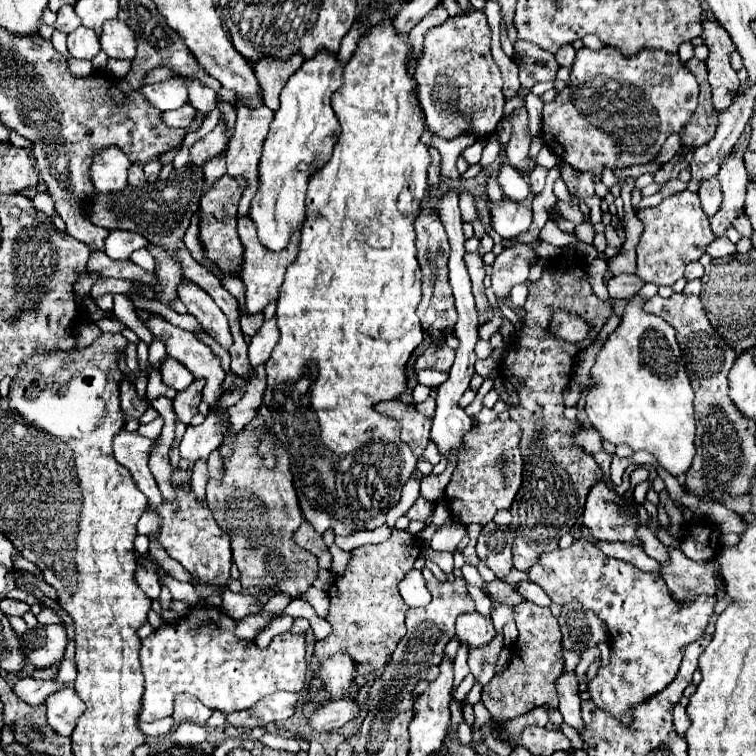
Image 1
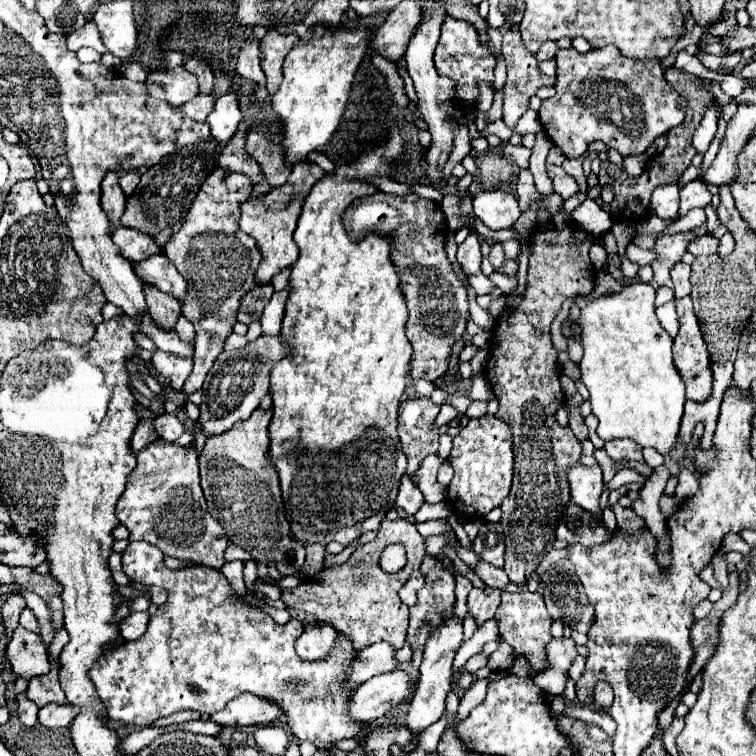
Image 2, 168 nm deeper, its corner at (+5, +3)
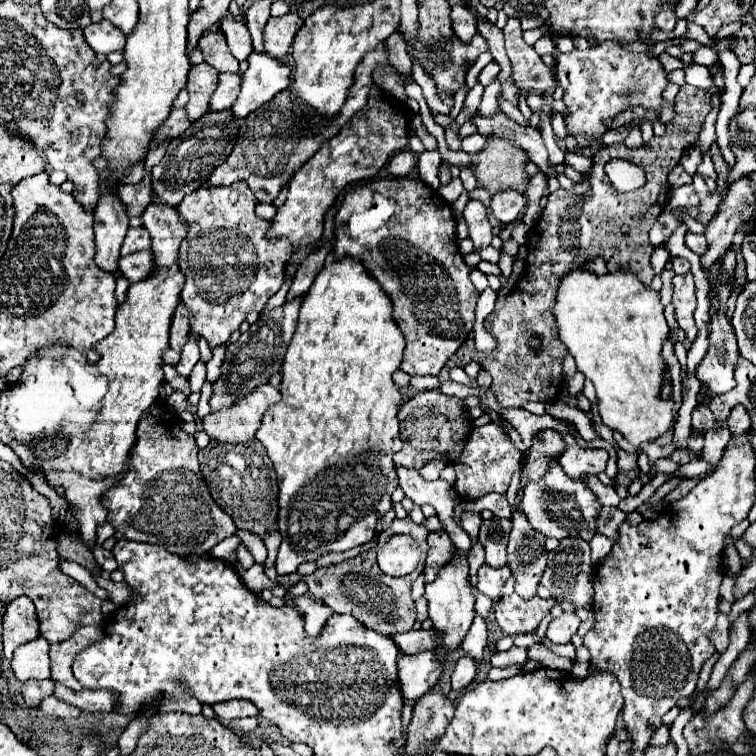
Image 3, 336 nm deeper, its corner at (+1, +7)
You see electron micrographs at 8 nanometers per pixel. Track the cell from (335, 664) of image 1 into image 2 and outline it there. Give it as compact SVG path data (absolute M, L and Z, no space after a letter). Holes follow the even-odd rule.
M308 626L304 628L304 634L296 640L296 654L300 660L306 662L318 662L326 660L336 650L336 630L326 626Z

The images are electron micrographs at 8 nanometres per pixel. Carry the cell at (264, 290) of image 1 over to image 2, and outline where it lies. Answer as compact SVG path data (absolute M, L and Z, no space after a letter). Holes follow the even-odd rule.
M304 162L304 164L296 164L292 168L292 174L288 176L286 184L278 186L278 188L270 188L270 192L262 194L260 198L258 196L252 196L248 198L246 202L240 204L240 228L250 234L256 244L258 244L258 250L262 254L262 260L258 264L258 270L254 274L254 282L258 286L264 286L264 284L270 284L272 278L288 268L290 264L296 262L298 258L298 248L292 240L292 234L296 230L296 220L300 216L300 208L302 208L302 198L306 196L306 192L312 188L312 184L316 184L326 172L314 164L314 162Z

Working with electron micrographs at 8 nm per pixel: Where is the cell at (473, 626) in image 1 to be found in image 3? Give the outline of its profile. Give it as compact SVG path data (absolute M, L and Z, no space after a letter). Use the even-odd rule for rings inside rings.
M482 564L478 570L478 590L484 592L486 596L490 596L494 602L500 600L500 592L504 582L510 578L510 570L506 566L502 568L490 568L488 564Z

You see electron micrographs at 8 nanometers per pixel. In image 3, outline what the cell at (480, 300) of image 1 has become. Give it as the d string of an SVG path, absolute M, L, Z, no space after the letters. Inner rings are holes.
M468 202L464 210L464 220L470 230L470 238L474 242L474 248L490 244L492 240L492 226L486 216L486 208L482 202Z

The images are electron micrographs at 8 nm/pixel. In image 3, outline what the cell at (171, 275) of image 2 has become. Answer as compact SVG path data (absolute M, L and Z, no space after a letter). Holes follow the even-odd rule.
M144 250L144 252L136 252L136 254L128 254L120 258L118 272L130 282L138 282L138 280L144 280L152 272L152 264L154 264L152 252Z

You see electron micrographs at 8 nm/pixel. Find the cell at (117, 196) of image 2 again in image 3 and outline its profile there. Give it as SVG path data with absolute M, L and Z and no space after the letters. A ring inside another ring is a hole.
M114 192L102 194L98 198L94 212L94 232L96 232L94 262L100 270L110 274L116 272L126 230L128 230L126 206Z

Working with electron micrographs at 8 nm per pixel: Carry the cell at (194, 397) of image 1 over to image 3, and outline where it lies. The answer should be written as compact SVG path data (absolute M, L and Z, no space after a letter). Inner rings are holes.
M236 182L232 186L220 186L220 188L202 186L190 196L184 196L184 200L178 206L180 216L184 216L190 224L188 236L182 240L180 258L178 258L178 264L186 274L182 302L188 308L192 332L206 338L210 348L226 344L230 334L238 330L240 324L246 320L246 314L252 310L260 312L266 306L268 298L274 296L278 288L284 284L286 264L294 252L294 246L290 244L288 238L266 238L266 232L272 226L272 222L258 218L254 212L256 206L258 200L254 192L248 188L248 184L244 182Z

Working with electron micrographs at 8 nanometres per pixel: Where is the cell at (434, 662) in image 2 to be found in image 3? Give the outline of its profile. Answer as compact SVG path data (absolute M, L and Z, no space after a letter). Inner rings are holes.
M454 550L452 560L440 568L436 580L426 584L426 598L430 620L434 622L434 628L436 632L440 632L442 638L442 650L456 650L474 620L474 596L468 584L468 552L458 554L458 550Z

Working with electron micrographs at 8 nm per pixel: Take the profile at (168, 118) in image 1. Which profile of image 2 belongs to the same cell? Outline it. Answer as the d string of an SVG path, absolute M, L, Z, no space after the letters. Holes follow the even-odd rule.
M198 94L194 100L188 100L178 110L184 116L188 116L188 118L192 118L196 122L204 122L206 116L208 116L208 112L214 108L214 102L216 102L216 98L212 98L212 96L200 96Z

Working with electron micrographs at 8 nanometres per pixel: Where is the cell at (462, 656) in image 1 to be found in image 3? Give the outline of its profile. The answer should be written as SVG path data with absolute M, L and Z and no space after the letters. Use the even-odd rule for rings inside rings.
M479 593L475 600L475 611L483 618L486 618L492 609L493 602L492 600L484 595L483 593Z

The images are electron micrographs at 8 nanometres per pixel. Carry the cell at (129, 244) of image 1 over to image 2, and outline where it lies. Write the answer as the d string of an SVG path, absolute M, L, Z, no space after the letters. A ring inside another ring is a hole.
M118 228L112 232L112 242L120 248L120 256L132 262L142 262L154 254L160 254L160 246L144 236L142 232L136 232L134 228Z

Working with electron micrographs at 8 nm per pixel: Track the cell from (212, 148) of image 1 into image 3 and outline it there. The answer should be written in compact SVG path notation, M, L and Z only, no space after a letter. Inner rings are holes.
M252 52L248 58L248 70L242 76L242 90L232 106L236 116L246 118L250 112L272 100L278 92L290 86L292 68L278 58Z

